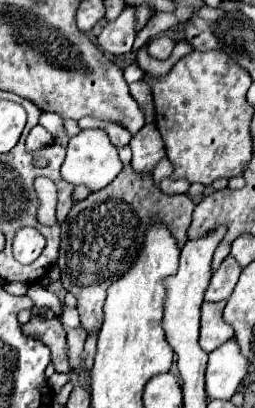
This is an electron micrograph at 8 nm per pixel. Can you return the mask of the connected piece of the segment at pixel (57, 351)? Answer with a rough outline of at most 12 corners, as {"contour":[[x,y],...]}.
{"contour":[[36,315],[22,331],[50,347],[56,373],[70,371],[60,319]]}

